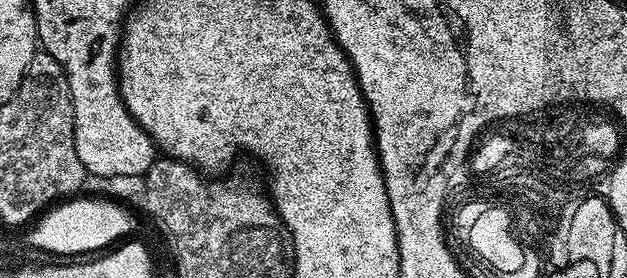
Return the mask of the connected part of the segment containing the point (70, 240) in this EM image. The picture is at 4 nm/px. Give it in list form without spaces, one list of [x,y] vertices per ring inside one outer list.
[[[77,196],[54,205],[38,217],[28,229],[27,242],[37,250],[59,254],[61,258],[69,258],[67,256],[71,254],[93,254],[130,237],[127,235],[139,226],[139,220],[132,212],[130,207],[112,199]]]

